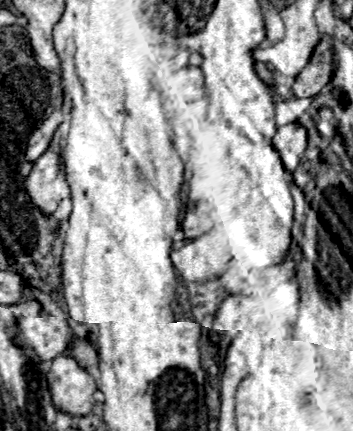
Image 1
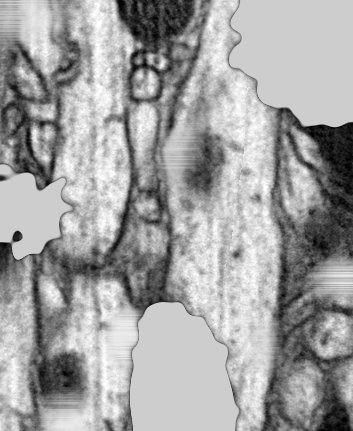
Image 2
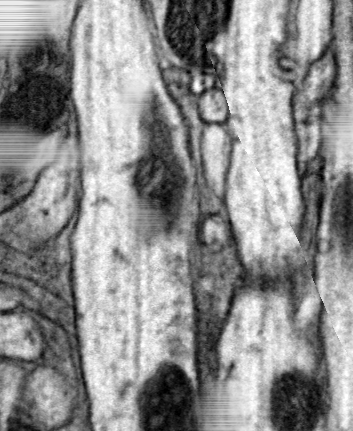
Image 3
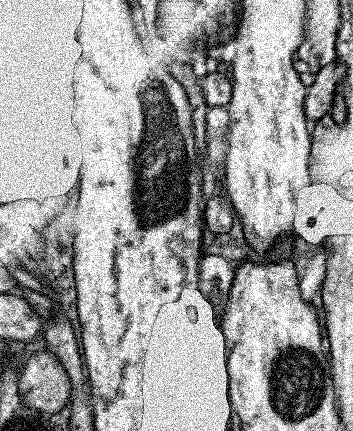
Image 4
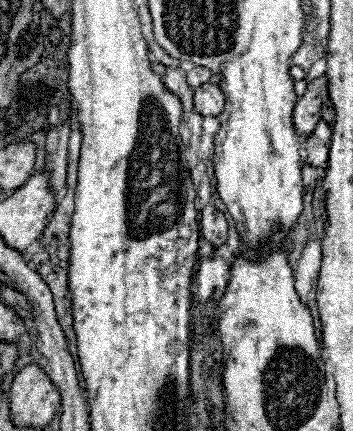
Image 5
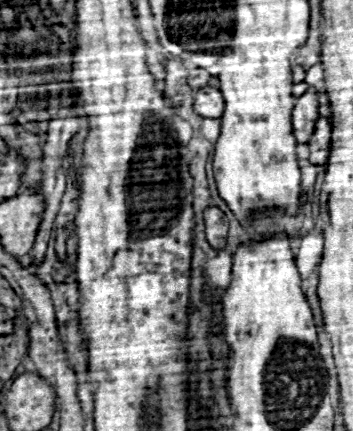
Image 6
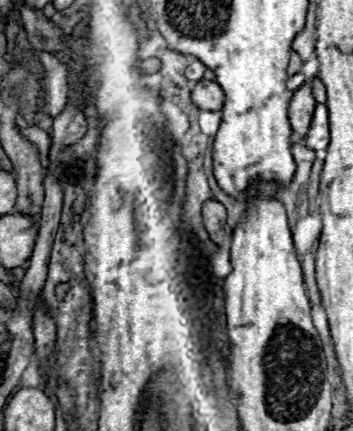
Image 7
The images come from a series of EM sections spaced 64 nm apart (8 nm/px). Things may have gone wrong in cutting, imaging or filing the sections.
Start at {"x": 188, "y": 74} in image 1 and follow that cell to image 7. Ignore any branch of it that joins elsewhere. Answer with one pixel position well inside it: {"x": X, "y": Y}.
{"x": 208, "y": 96}

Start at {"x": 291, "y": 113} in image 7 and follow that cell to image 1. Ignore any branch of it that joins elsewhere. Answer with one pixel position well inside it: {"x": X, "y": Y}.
{"x": 324, "y": 63}

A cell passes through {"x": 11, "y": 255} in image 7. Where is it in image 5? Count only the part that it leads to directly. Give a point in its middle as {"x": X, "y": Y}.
{"x": 22, "y": 219}

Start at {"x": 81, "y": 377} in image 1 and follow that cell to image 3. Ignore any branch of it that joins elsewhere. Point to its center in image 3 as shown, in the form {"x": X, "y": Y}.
{"x": 52, "y": 399}

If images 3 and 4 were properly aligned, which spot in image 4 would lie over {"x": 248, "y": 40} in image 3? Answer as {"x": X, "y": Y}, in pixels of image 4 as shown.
{"x": 260, "y": 43}

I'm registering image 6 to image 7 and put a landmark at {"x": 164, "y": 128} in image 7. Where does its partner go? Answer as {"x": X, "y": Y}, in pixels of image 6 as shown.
{"x": 167, "y": 137}

